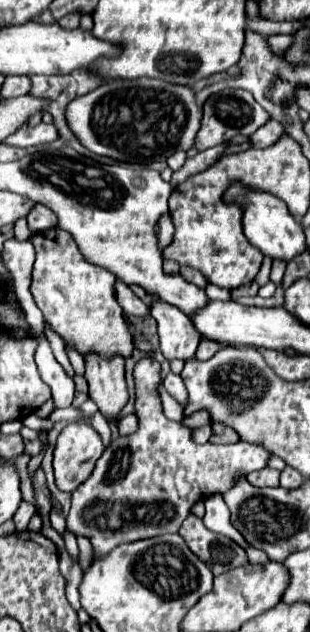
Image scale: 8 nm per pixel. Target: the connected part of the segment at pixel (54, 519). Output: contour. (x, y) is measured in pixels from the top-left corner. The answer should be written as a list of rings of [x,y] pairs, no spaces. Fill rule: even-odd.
[[[55,502],[55,510],[51,512],[51,524],[55,530],[59,530],[61,534],[65,532],[65,516],[61,514],[61,504]]]

